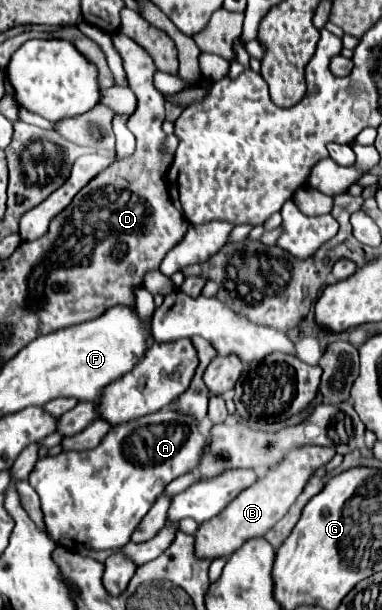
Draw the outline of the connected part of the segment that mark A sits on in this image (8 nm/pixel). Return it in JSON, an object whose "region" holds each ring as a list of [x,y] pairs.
{"region":[[[161,409],[151,415],[133,419],[131,423],[113,427],[95,449],[43,455],[29,473],[29,483],[41,497],[43,521],[49,537],[69,551],[81,549],[115,551],[125,547],[131,541],[133,531],[147,515],[155,499],[165,491],[165,487],[179,475],[199,465],[199,457],[207,449],[209,441],[211,437],[201,431],[199,423],[191,419],[191,415],[181,415],[175,409]]]}

